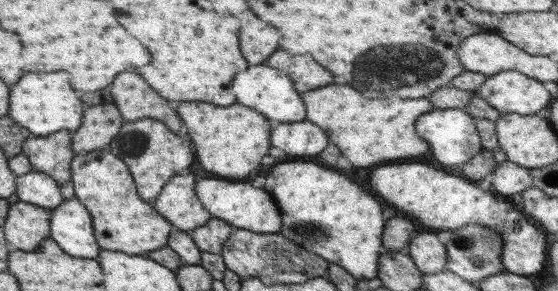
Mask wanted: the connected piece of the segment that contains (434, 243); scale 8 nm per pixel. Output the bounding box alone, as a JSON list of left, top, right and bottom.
[405,233,447,275]

